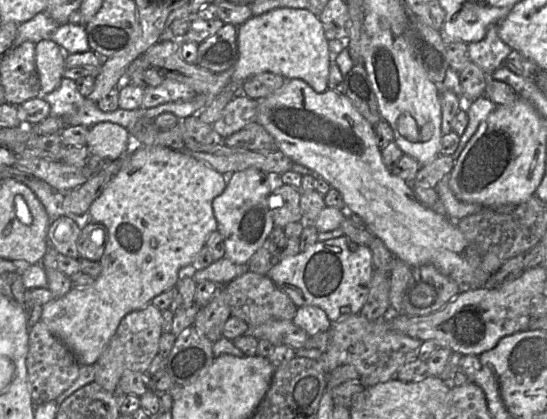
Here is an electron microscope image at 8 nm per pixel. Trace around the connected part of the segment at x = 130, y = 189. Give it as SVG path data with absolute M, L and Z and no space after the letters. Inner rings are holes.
M137 143L132 147L131 153L126 156L126 164L88 210L90 222L101 223L108 230L99 276L93 284L72 287L63 297L42 305L40 319L71 350L80 365L97 362L125 315L143 309L154 297L172 289L184 273L190 272L194 257L205 245L208 236L218 230L212 202L226 185L226 175L183 150Z

